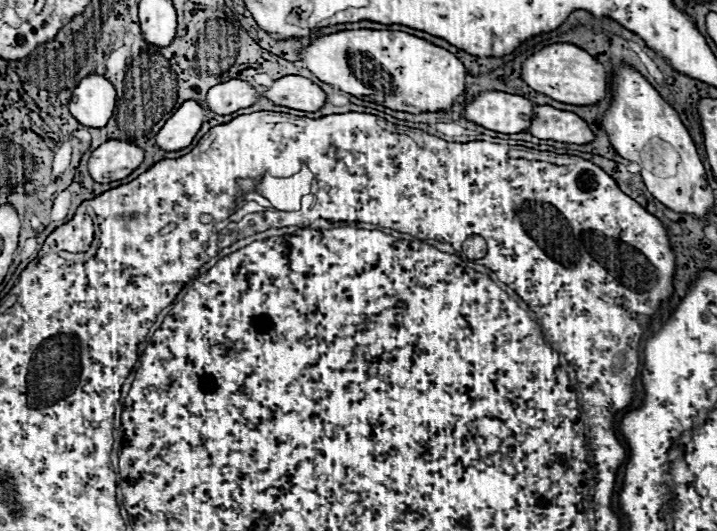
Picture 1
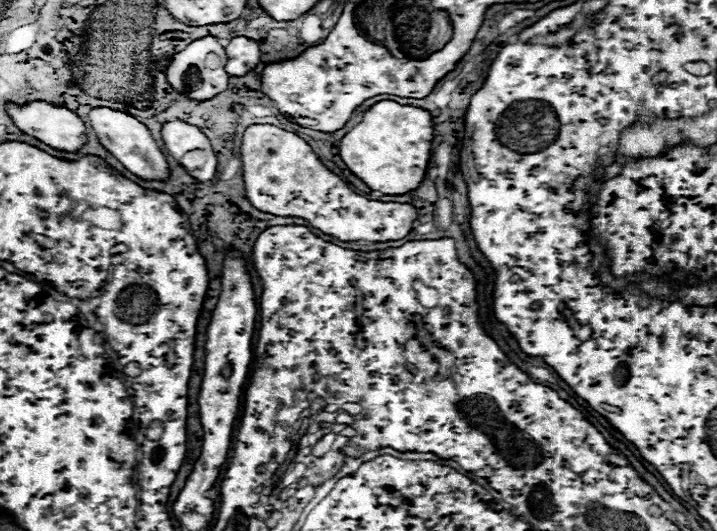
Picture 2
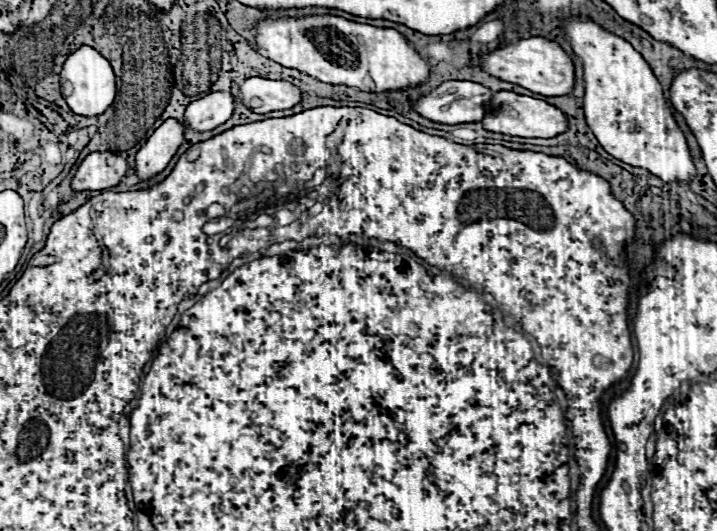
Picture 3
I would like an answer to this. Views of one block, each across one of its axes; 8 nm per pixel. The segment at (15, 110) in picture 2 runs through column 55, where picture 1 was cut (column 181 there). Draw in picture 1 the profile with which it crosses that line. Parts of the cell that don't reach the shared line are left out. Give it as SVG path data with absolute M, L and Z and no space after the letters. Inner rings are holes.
M186 100L162 126L162 130L156 136L156 142L162 150L180 150L186 148L202 124L206 122L206 110L194 102Z

